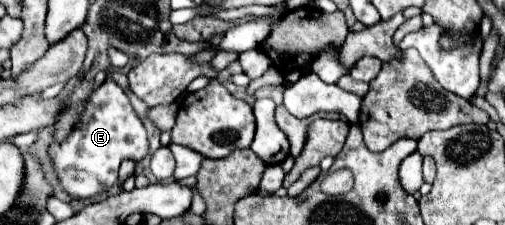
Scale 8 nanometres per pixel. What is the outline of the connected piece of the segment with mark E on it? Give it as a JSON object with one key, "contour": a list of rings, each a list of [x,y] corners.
{"contour":[[[106,80],[86,100],[84,114],[74,132],[62,144],[52,144],[48,152],[56,164],[62,188],[74,198],[88,198],[116,182],[118,166],[124,158],[140,160],[148,154],[146,128],[124,90],[114,80]]]}

